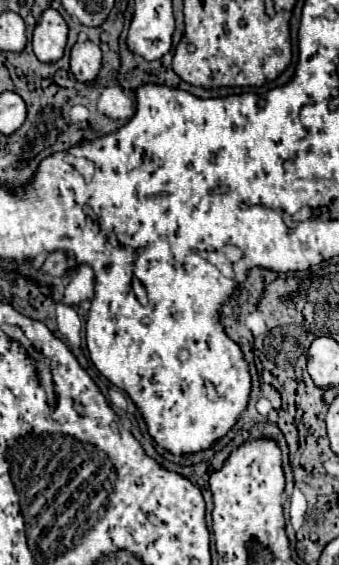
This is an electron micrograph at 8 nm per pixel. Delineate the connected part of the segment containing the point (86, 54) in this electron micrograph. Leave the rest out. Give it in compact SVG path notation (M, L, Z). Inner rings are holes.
M77 42L71 50L71 72L79 82L93 82L103 66L99 46L93 42Z

